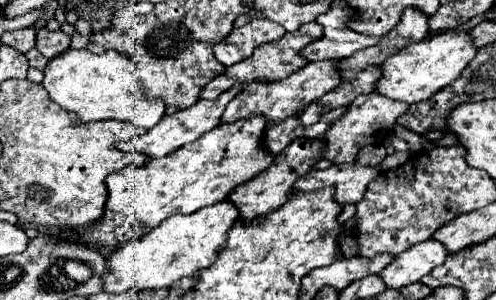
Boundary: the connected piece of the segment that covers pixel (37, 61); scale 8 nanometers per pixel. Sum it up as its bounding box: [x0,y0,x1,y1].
[25,49,49,71]

